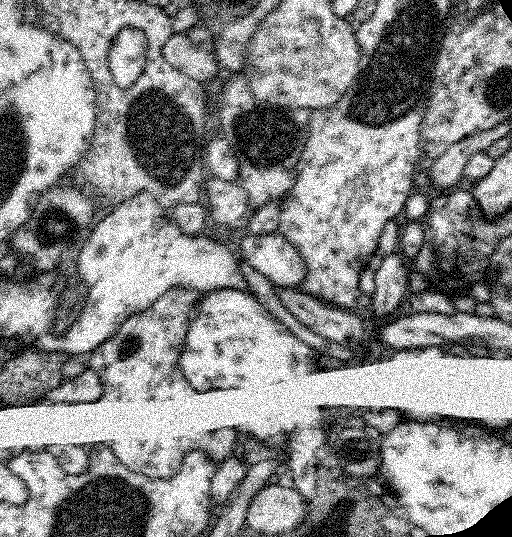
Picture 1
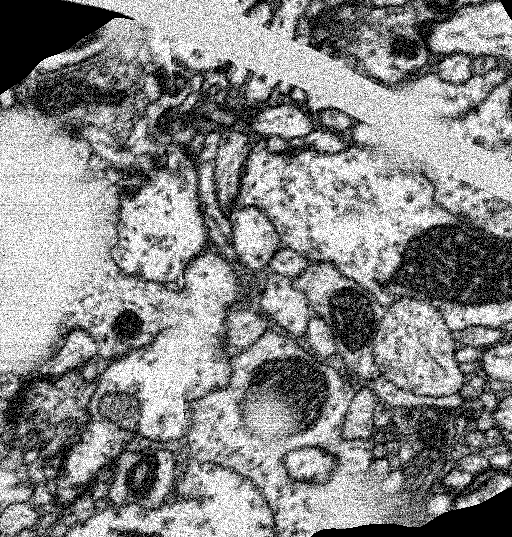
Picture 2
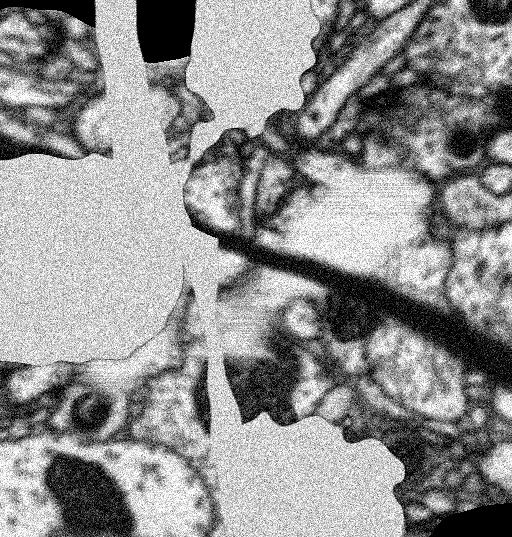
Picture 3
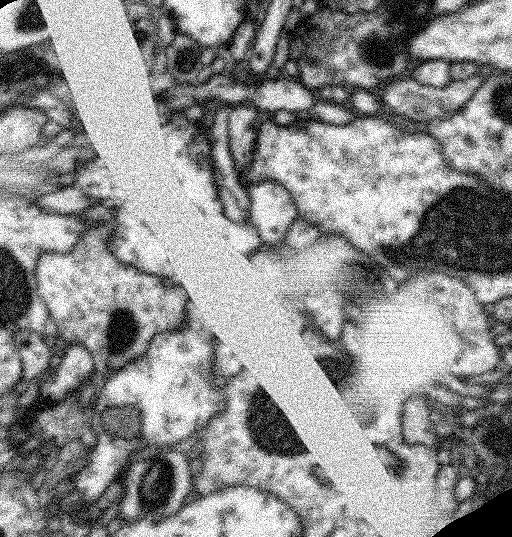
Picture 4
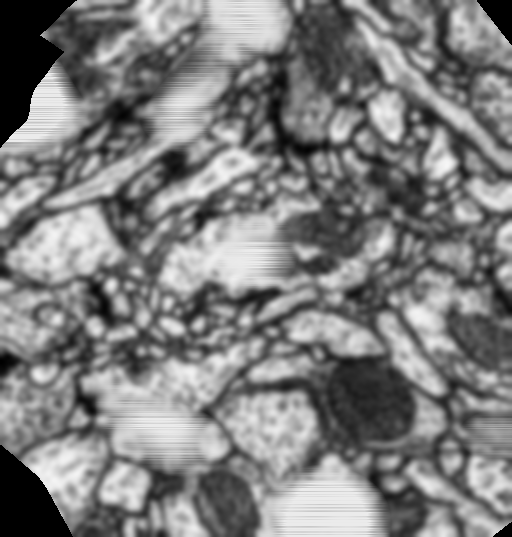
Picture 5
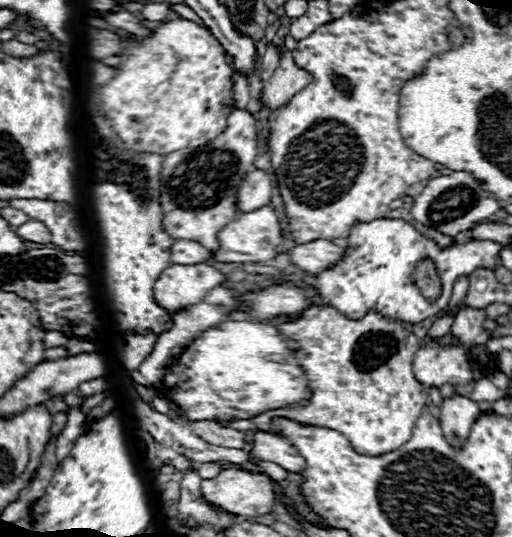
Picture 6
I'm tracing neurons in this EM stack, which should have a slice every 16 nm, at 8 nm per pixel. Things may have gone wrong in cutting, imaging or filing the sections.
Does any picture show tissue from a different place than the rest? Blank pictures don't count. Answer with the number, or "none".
5

